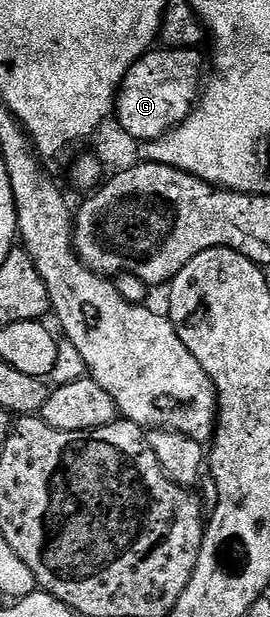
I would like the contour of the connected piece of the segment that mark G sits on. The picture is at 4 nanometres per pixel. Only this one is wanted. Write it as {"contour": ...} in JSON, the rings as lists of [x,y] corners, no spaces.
{"contour":[[[153,48],[151,51],[139,57],[130,67],[126,79],[120,84],[120,92],[116,98],[116,111],[114,121],[127,134],[132,135],[139,143],[157,141],[159,137],[177,129],[184,120],[192,114],[196,108],[202,92],[202,82],[205,80],[204,65],[206,69],[206,57],[200,49],[165,49]]]}

